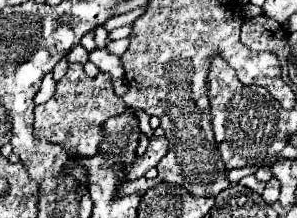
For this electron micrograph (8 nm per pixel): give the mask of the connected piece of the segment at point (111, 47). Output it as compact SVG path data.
M129 37L116 40L116 41L110 41L106 49L113 55L116 55L118 57L121 57L123 53L128 49L130 43Z

